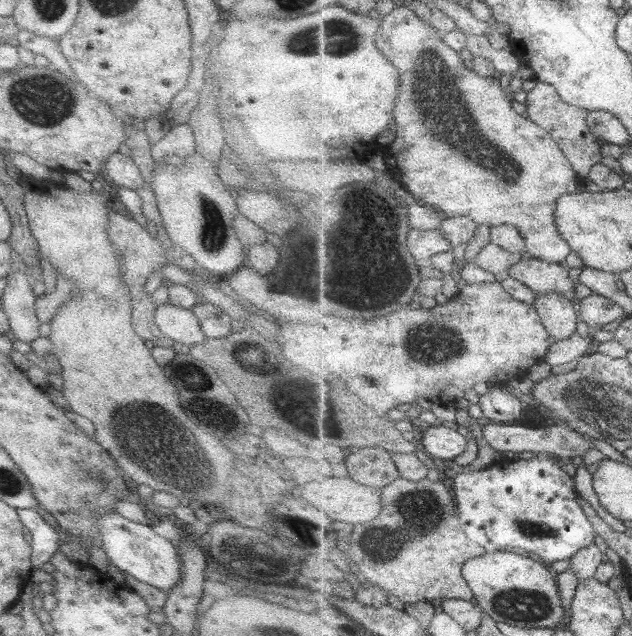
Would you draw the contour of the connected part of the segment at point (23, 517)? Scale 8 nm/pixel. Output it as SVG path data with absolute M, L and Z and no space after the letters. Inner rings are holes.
M16 509L19 521L31 534L31 569L41 568L42 564L49 563L55 552L58 552L57 528L45 523L45 520L35 509Z

